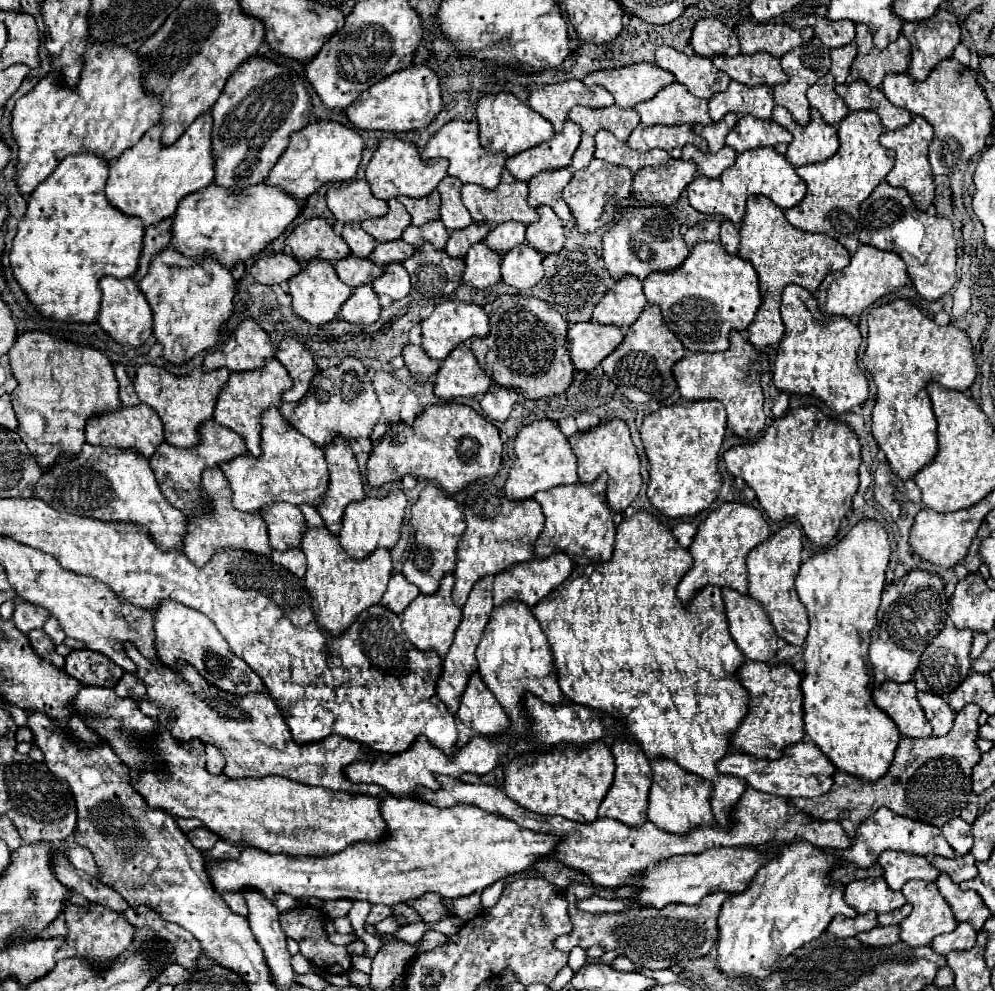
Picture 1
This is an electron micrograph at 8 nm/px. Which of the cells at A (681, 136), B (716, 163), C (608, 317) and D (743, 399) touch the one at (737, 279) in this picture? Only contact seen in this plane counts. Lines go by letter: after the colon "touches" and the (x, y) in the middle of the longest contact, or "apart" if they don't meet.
A: apart
B: apart
C: touches (644, 293)
D: touches (728, 345)

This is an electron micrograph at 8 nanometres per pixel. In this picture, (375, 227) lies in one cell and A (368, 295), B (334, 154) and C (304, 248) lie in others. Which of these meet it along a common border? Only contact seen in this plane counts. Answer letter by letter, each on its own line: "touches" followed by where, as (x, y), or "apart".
A: apart
B: apart
C: apart

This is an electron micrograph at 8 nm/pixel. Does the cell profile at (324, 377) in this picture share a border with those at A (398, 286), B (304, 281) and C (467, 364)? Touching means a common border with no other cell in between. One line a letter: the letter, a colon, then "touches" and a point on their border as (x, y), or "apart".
A: apart
B: apart
C: apart

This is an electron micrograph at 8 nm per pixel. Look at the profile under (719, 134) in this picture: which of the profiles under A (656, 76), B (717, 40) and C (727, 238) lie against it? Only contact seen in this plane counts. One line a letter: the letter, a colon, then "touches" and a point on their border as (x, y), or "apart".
A: apart
B: apart
C: apart

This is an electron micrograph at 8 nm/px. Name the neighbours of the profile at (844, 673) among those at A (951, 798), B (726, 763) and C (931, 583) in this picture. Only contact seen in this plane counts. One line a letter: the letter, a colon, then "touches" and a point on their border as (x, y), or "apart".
A: touches (874, 779)
B: touches (823, 752)
C: touches (870, 638)

